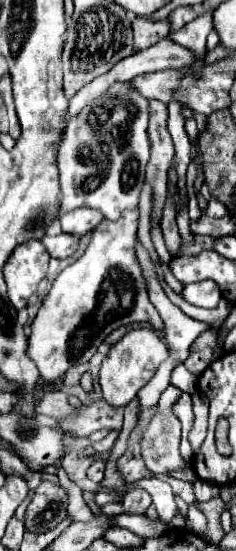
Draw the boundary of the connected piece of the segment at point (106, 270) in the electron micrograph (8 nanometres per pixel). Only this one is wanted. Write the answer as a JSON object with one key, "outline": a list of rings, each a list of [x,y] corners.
{"outline":[[[126,210],[126,214],[116,222],[104,220],[94,230],[86,252],[54,280],[30,326],[26,350],[46,388],[54,386],[76,360],[88,362],[102,340],[120,326],[150,322],[152,328],[166,336],[164,322],[148,300],[142,270],[134,254],[136,230],[138,210]]]}

